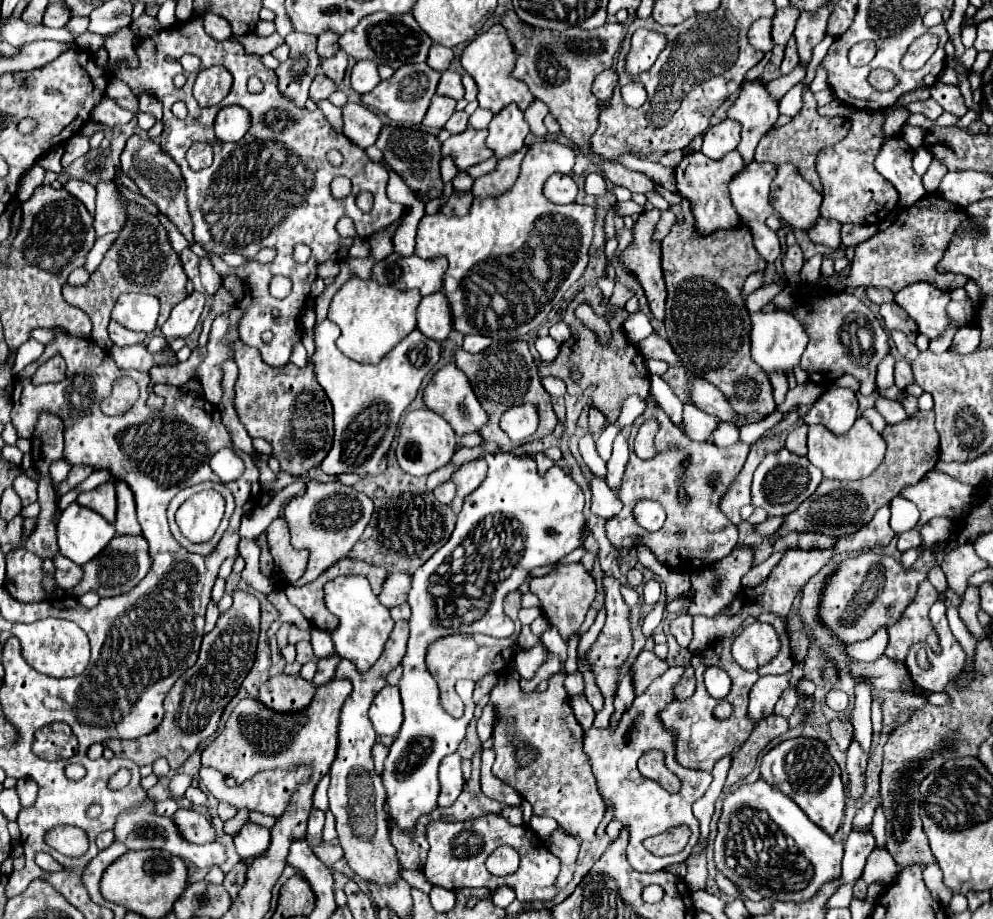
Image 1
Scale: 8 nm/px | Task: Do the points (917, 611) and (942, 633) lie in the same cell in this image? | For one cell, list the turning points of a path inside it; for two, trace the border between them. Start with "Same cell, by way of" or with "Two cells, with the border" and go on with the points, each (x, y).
Two cells, with the border (914, 645), (916, 642), (926, 641), (935, 653), (941, 653), (941, 645), (938, 644), (937, 634), (934, 632), (928, 616), (929, 609), (939, 600)

